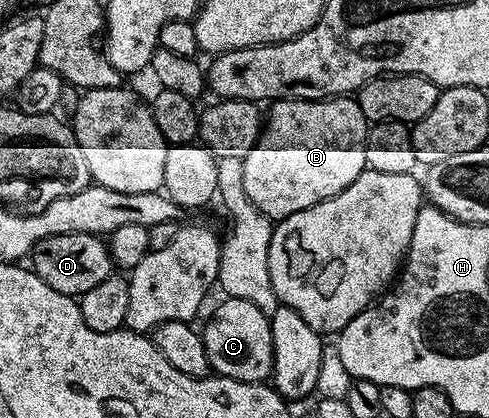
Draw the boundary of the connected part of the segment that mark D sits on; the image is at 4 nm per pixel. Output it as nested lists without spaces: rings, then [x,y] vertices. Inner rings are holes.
[[[70,233],[46,237],[35,246],[29,257],[33,272],[53,291],[59,291],[66,297],[78,298],[88,293],[97,283],[112,276],[113,262],[108,242],[102,236],[93,233]]]

